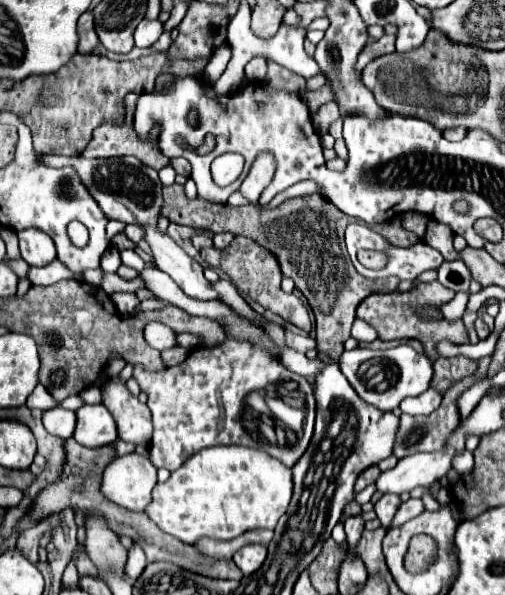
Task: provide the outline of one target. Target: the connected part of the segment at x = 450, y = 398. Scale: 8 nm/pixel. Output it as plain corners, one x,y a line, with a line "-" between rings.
470,376
458,384
454,384
446,394
444,394
444,400
442,400
442,406
440,410
432,412
430,416
408,416
408,414
402,414
400,416
400,426
396,430
396,442
394,442
394,456
396,458
404,458
404,456
410,456
410,454
416,454
416,452
436,452
440,448
444,448
446,444
446,438
452,434
452,430
458,426
458,408
456,408
456,398
474,384
476,380

